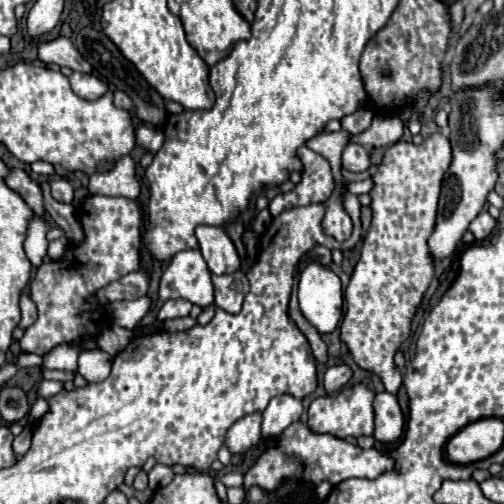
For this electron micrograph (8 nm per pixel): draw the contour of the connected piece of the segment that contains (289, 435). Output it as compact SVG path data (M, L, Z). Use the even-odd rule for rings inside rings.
M296 421L278 437L278 445L264 451L260 459L248 469L248 473L244 475L244 487L250 489L252 485L258 485L266 491L274 491L278 489L282 479L306 479L314 485L318 485L320 481L330 481L332 485L336 485L352 477L376 479L378 475L392 469L394 459L388 453L382 453L374 447L360 449L358 445L340 441L338 437L332 435L316 435L304 423Z

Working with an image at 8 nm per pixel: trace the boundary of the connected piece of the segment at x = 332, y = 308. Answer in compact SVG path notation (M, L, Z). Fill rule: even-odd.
M308 263L300 273L298 301L302 315L316 331L332 333L342 319L344 307L340 277L320 263Z

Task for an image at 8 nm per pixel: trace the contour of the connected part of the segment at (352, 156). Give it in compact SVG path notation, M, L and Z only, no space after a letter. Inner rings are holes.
M350 143L342 153L342 167L348 169L348 171L366 171L366 169L370 169L368 151L358 143Z

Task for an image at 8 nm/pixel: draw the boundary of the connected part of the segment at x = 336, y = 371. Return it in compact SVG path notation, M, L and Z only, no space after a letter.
M340 363L340 365L334 365L334 367L328 367L326 375L324 375L324 387L328 393L334 393L334 391L340 391L352 377L352 369L350 365L346 363Z

